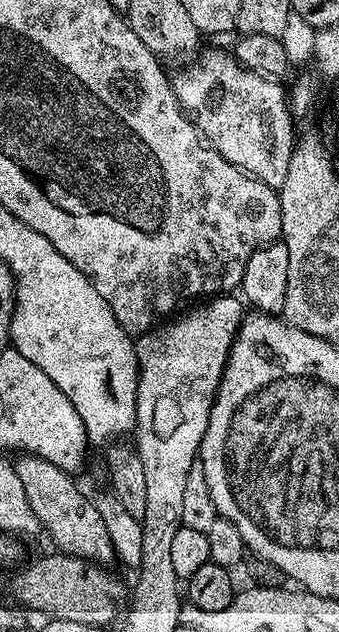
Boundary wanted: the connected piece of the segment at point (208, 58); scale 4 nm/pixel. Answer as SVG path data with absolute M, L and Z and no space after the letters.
M206 51L191 65L185 66L180 76L175 76L176 98L180 100L181 107L188 112L192 124L200 130L208 146L213 147L226 161L230 161L230 165L279 189L282 181L286 181L286 173L290 173L292 149L298 142L298 135L292 132L294 116L285 88L283 91L277 80L246 69L231 54L219 55L216 51Z

